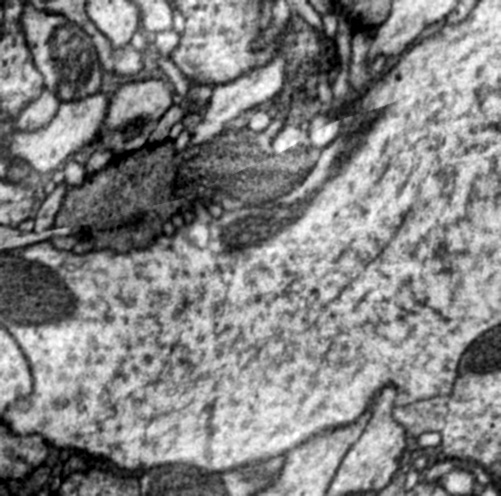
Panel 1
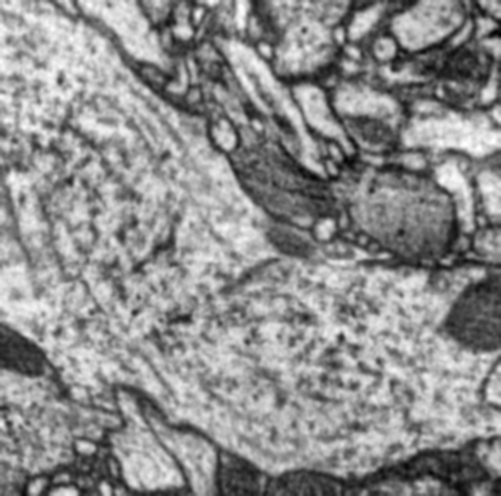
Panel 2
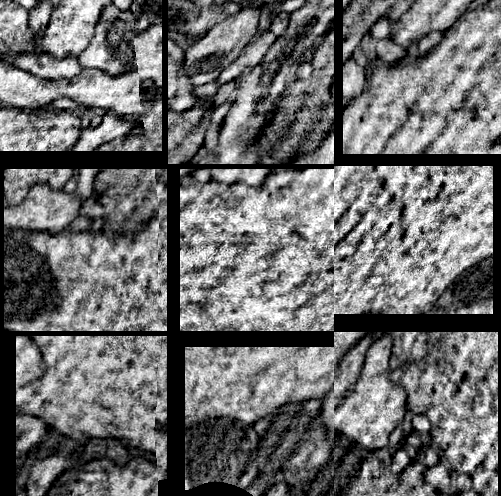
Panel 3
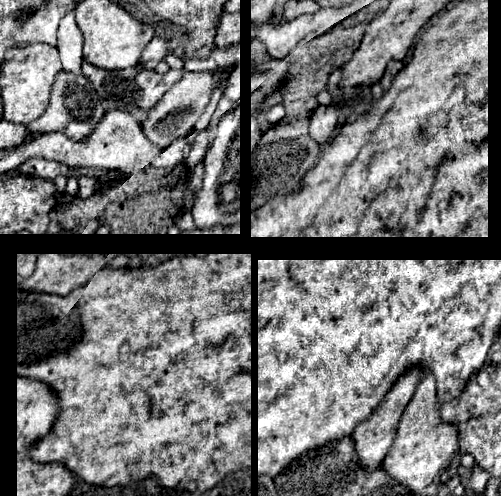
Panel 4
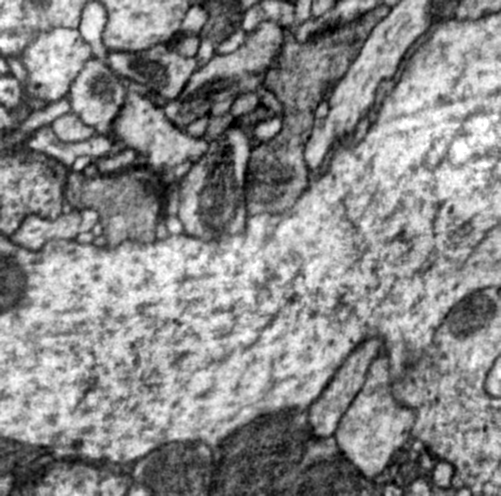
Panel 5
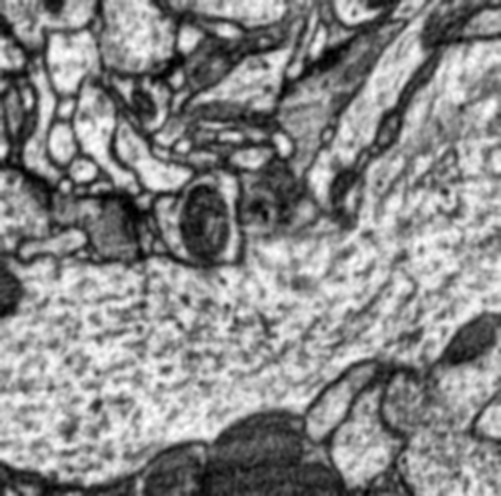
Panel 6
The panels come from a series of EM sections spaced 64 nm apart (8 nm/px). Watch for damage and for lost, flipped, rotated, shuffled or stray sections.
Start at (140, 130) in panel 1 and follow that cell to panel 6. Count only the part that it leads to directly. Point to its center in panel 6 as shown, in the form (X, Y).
(241, 103)

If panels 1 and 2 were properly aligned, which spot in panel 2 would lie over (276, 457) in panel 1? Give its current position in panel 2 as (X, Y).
(231, 463)

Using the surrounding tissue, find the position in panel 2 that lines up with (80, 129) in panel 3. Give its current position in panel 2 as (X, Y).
(473, 178)

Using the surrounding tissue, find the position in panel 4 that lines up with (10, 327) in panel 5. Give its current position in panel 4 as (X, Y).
(69, 362)

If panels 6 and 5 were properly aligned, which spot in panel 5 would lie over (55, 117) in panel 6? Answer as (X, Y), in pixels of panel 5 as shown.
(58, 112)

